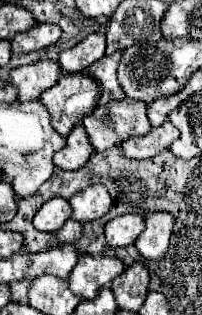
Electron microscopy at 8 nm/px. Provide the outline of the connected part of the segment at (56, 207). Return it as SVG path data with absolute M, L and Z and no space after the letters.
M54 197L38 209L38 213L34 215L34 227L38 231L48 231L48 233L58 231L58 227L62 227L66 219L70 219L70 213L72 213L70 203L62 197Z

